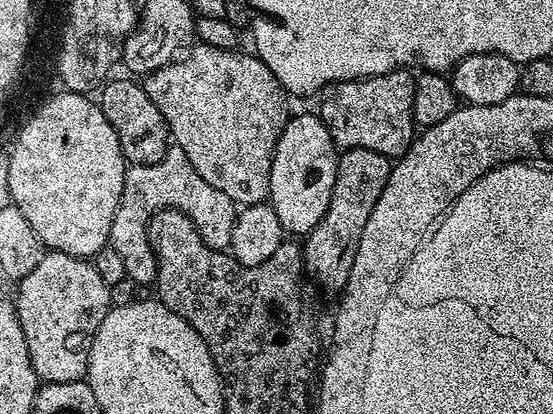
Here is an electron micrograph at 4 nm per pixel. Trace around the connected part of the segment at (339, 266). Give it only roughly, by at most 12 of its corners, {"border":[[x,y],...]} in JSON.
{"border":[[340,151],[323,220],[303,238],[305,273],[345,289],[390,159]]}

